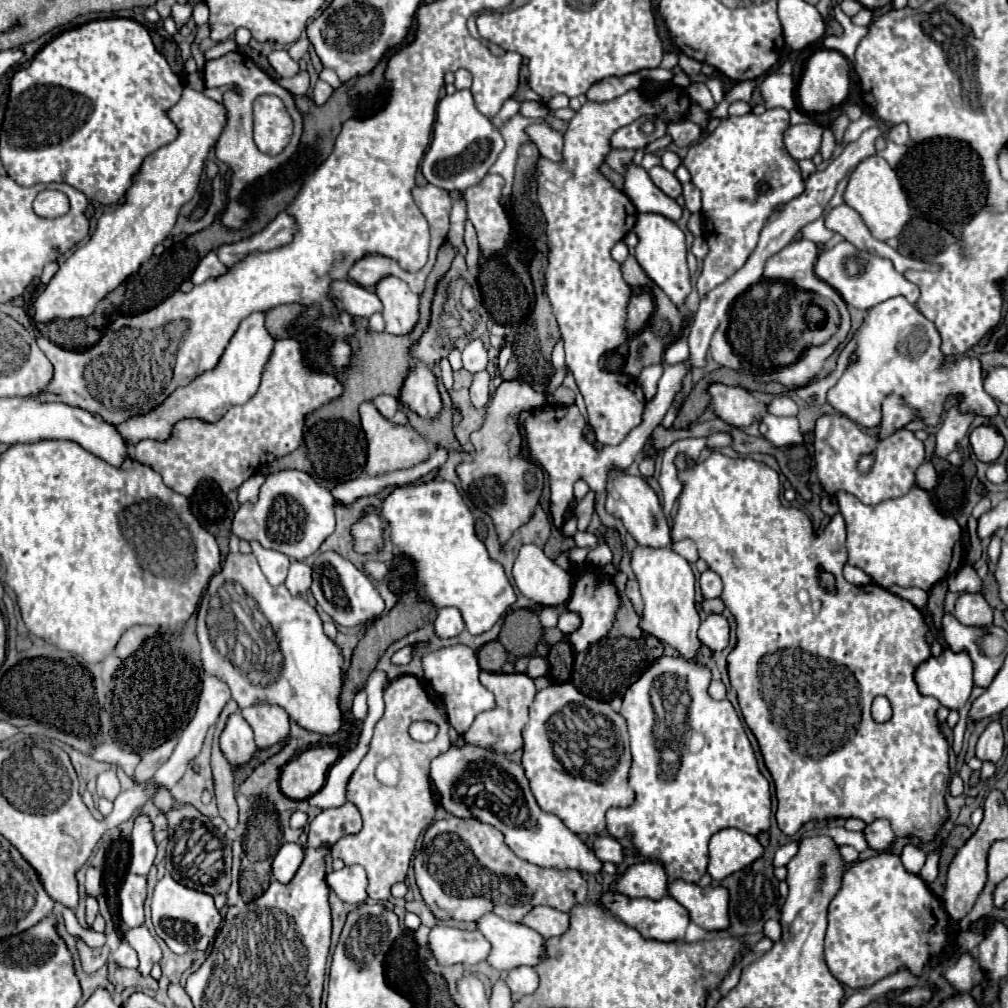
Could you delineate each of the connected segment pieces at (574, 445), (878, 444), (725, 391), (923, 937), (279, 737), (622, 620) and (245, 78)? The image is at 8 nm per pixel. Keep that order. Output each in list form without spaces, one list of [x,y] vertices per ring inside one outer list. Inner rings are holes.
[[[664,365],[664,375],[658,381],[658,391],[656,395],[646,403],[644,415],[642,415],[642,423],[638,427],[634,427],[626,439],[620,445],[614,447],[604,447],[604,449],[596,449],[594,445],[590,445],[584,439],[584,417],[580,415],[576,405],[570,407],[544,407],[544,409],[536,409],[528,421],[526,421],[526,441],[528,441],[528,449],[532,459],[548,473],[550,488],[550,515],[552,521],[556,525],[556,529],[562,531],[564,521],[566,521],[566,511],[574,499],[572,495],[572,485],[576,479],[584,479],[592,491],[600,491],[604,493],[606,489],[606,481],[610,471],[624,471],[630,467],[630,463],[636,459],[636,455],[642,451],[648,435],[652,433],[652,429],[664,419],[676,391],[680,389],[680,381],[686,373],[686,365]]]
[[[822,415],[816,421],[814,451],[816,473],[822,483],[822,489],[828,495],[848,491],[864,505],[878,505],[886,499],[906,495],[916,485],[916,469],[924,463],[924,443],[918,441],[912,431],[900,429],[884,441],[876,441],[872,433],[860,429],[854,421],[842,415]],[[870,443],[872,449],[876,449],[876,463],[872,467],[872,473],[860,475],[856,471],[856,461],[862,451],[870,451]]]
[[[712,383],[708,387],[708,395],[710,395],[708,409],[718,419],[734,427],[750,427],[754,421],[762,421],[762,417],[768,413],[768,405],[742,387]]]
[[[884,851],[866,861],[856,861],[842,875],[842,885],[828,905],[828,929],[824,939],[824,961],[830,973],[852,989],[864,989],[880,979],[900,971],[900,967],[912,967],[916,975],[930,965],[930,959],[940,955],[948,945],[950,917],[944,911],[942,901],[930,891],[930,887],[912,875],[900,863],[900,855]]]
[[[254,705],[242,709],[246,723],[254,731],[254,741],[258,751],[284,743],[290,737],[290,719],[282,707],[276,705]]]
[[[616,573],[612,577],[612,583],[616,585],[618,597],[620,597],[620,607],[616,611],[614,625],[604,639],[590,645],[584,653],[576,653],[574,671],[572,671],[572,683],[576,685],[576,689],[584,695],[590,695],[594,699],[602,699],[602,701],[610,701],[616,695],[624,695],[628,685],[634,683],[640,677],[640,673],[648,667],[648,663],[654,661],[656,657],[660,657],[664,651],[664,645],[656,637],[646,635],[638,627],[640,617],[634,611],[630,599],[624,595],[626,573]]]
[[[238,51],[228,53],[228,55],[224,55],[220,59],[214,59],[214,61],[206,61],[206,65],[204,65],[204,83],[206,83],[206,87],[230,87],[224,93],[224,107],[226,107],[226,113],[228,113],[228,121],[226,121],[224,133],[220,135],[220,139],[216,143],[216,159],[224,161],[232,169],[228,197],[230,199],[236,199],[242,193],[244,187],[248,187],[258,177],[264,177],[268,171],[276,169],[286,159],[290,159],[290,155],[296,151],[298,141],[300,141],[300,135],[302,135],[302,113],[298,111],[292,93],[288,93],[286,89],[282,89],[262,69],[258,69],[254,65],[254,61],[250,61],[246,55],[242,55]],[[264,93],[278,95],[286,103],[288,113],[294,119],[294,137],[292,137],[290,145],[280,155],[274,155],[274,157],[272,155],[266,155],[266,153],[260,153],[258,147],[256,147],[256,143],[252,141],[252,101],[258,95],[264,95]]]

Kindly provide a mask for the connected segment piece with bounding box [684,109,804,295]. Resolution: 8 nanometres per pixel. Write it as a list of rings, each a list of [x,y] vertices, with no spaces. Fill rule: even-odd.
[[[766,109],[762,115],[746,113],[742,117],[728,117],[720,121],[716,131],[698,145],[692,145],[684,157],[684,165],[692,175],[692,183],[702,191],[702,215],[704,215],[704,227],[706,227],[706,241],[710,247],[710,253],[704,259],[702,275],[698,279],[698,293],[706,295],[712,287],[726,281],[730,275],[734,275],[752,249],[758,243],[758,235],[766,221],[772,217],[774,207],[780,203],[788,203],[796,195],[804,191],[804,179],[798,167],[798,161],[784,151],[782,133],[790,125],[788,111],[786,109]]]

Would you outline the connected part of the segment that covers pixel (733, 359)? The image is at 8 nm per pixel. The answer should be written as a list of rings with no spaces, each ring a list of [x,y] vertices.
[[[718,329],[712,337],[712,343],[710,343],[710,357],[724,365],[724,367],[730,367],[730,369],[738,369],[742,365],[742,359],[732,351],[728,339],[726,339],[726,331],[724,329]]]

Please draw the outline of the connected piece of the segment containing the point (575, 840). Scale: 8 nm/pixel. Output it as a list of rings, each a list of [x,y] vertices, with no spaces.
[[[464,745],[450,747],[436,757],[430,765],[430,775],[442,797],[442,807],[450,815],[474,817],[494,825],[504,833],[506,845],[520,859],[540,867],[576,869],[584,875],[596,875],[602,871],[602,861],[596,859],[596,853],[578,835],[568,831],[556,815],[538,807],[520,763],[512,763],[504,755],[476,745]]]

